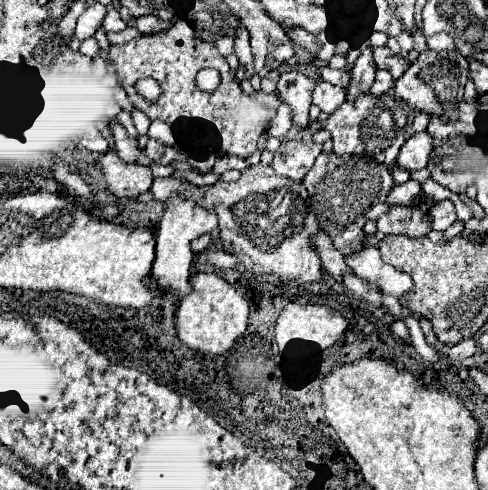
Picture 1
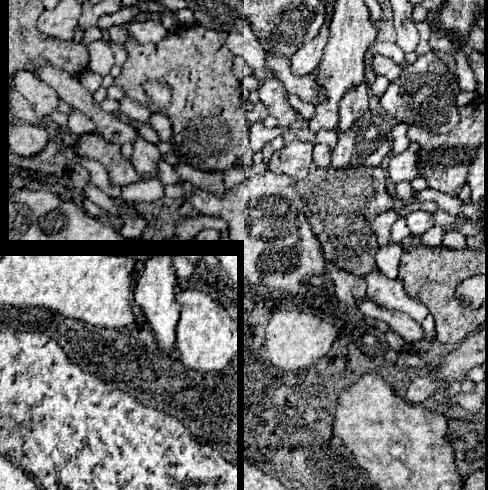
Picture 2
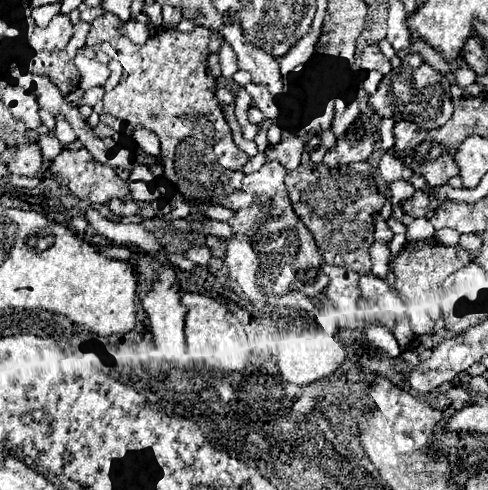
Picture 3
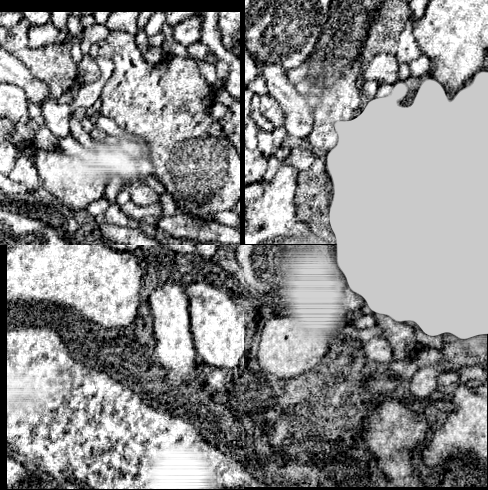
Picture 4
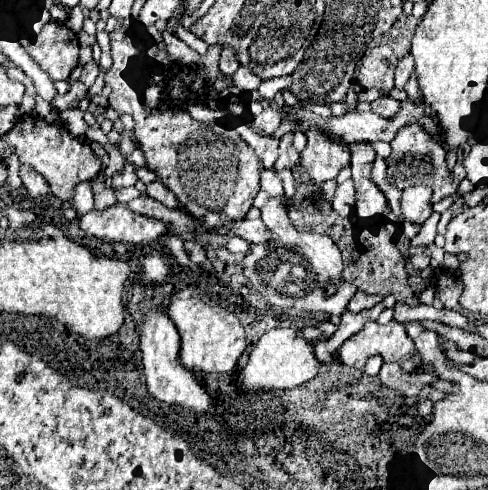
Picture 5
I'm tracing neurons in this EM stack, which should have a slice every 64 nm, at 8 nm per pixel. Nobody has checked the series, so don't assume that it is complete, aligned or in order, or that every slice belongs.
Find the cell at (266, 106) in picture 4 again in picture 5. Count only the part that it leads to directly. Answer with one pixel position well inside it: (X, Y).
(269, 120)

